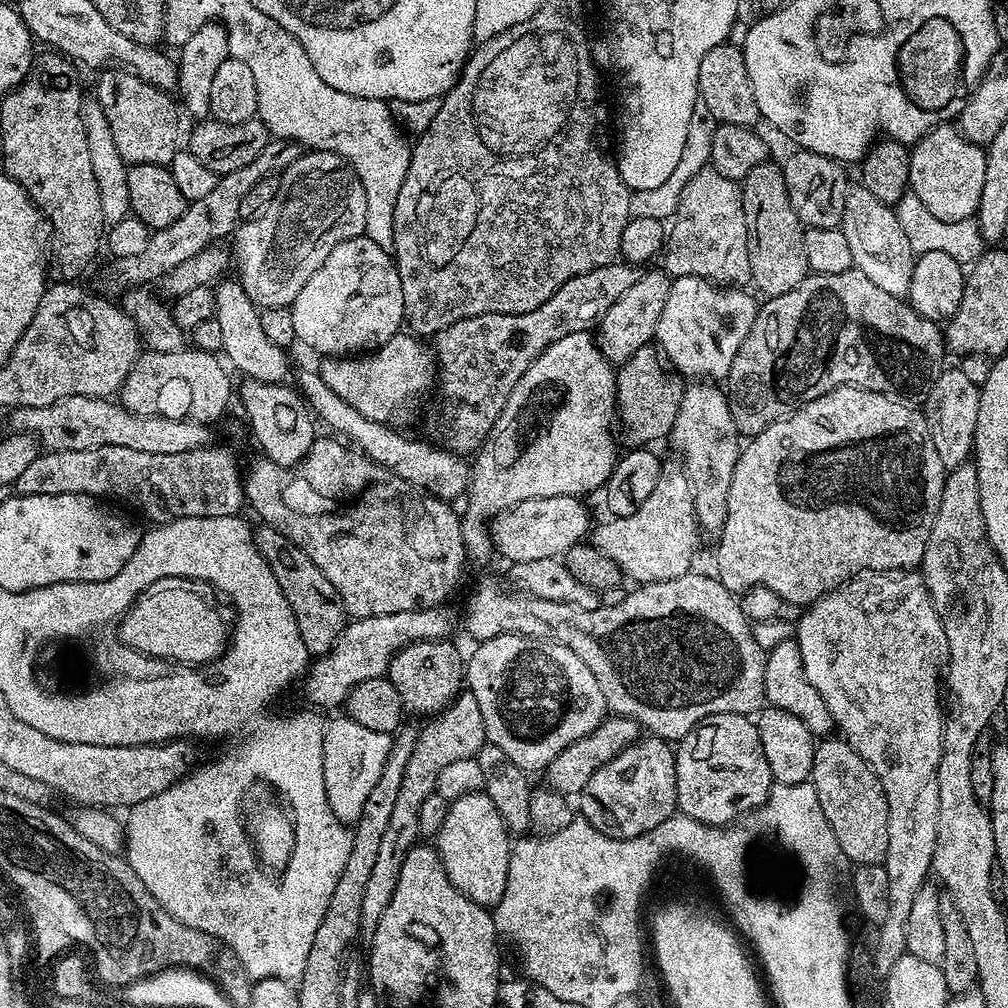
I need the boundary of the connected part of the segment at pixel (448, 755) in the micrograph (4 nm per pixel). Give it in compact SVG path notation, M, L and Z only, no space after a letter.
M461 690L443 712L431 717L425 724L428 725L423 725L418 742L414 744L414 754L410 754L410 762L406 762L406 774L402 774L402 786L398 789L394 811L390 814L390 823L386 825L374 870L366 882L366 894L362 897L360 931L368 938L374 934L374 930L378 930L378 921L386 906L390 906L390 897L394 894L394 886L398 886L398 874L402 874L406 854L421 839L418 810L422 810L422 802L426 802L426 798L430 798L430 794L436 790L438 774L442 774L445 766L451 766L461 758L476 757L488 739L478 698L467 690Z

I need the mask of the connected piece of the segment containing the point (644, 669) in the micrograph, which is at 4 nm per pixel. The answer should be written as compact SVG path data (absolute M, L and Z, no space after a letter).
M690 570L685 576L633 587L628 596L622 598L622 602L618 602L618 606L599 607L594 610L582 610L582 606L574 606L566 602L550 602L550 598L538 598L537 596L525 596L523 594L508 596L509 589L507 587L504 589L494 577L488 576L485 580L477 582L476 589L473 590L472 597L468 600L468 609L464 612L464 628L473 636L473 641L476 642L498 638L499 636L521 635L529 636L535 640L554 642L574 650L574 654L578 654L578 658L582 658L582 662L586 662L590 674L594 674L594 678L598 678L598 686L602 686L602 694L608 703L609 713L635 720L641 729L647 730L653 736L659 736L661 740L679 742L683 740L685 734L691 728L696 727L710 714L737 712L743 716L752 716L759 713L760 709L765 707L766 704L764 699L764 675L766 674L764 657L766 651L753 638L753 625L745 616L744 611L740 609L737 593L728 590L715 575L703 576L702 573L696 571Z

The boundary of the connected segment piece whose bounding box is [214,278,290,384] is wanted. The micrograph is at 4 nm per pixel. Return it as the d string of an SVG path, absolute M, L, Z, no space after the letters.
M221 279L214 288L216 294L215 317L222 330L221 346L227 363L233 369L236 367L241 372L241 377L271 384L285 383L290 376L290 370L288 374L289 353L285 349L274 346L274 342L270 342L270 338L266 338L266 334L262 331L260 309L250 302L239 279L228 279Z

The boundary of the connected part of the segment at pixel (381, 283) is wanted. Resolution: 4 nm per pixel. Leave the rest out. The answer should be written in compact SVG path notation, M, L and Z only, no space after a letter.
M355 236L349 240L338 242L338 246L334 246L334 250L330 250L330 255L326 258L326 262L322 262L322 266L318 266L318 270L314 270L314 274L310 274L310 282L306 282L306 286L302 286L302 290L298 290L298 298L294 298L294 302L290 305L294 314L294 334L297 341L308 348L313 348L316 352L321 352L324 358L348 358L353 354L367 354L375 352L386 342L390 342L390 338L394 338L401 331L404 319L404 303L402 302L402 282L398 278L398 270L396 269L395 259L386 250L382 250L382 246L378 246L378 242L374 242L368 236Z

